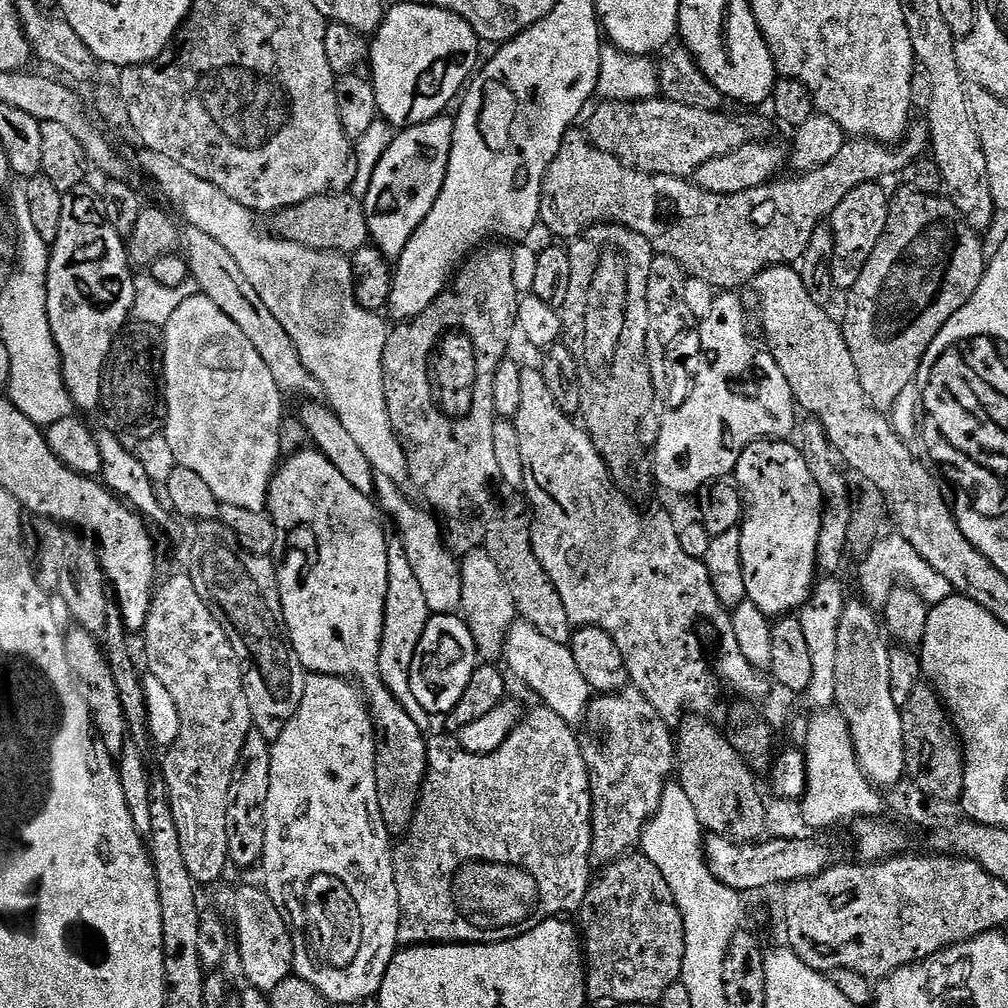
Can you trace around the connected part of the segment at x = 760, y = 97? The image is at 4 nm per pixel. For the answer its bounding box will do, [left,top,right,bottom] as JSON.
[690,4,778,104]

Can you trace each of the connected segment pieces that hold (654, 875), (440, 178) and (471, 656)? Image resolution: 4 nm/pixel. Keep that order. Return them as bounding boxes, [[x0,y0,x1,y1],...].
[[582,854,684,1004],[362,114,456,258],[411,614,478,717]]

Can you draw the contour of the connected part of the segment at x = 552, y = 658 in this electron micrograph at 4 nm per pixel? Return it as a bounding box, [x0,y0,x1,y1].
[503,622,594,726]

